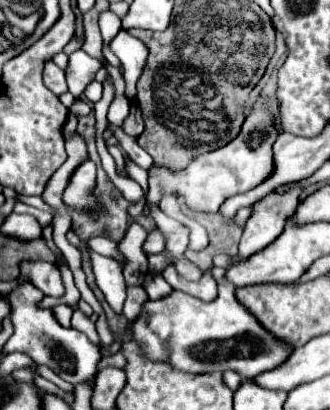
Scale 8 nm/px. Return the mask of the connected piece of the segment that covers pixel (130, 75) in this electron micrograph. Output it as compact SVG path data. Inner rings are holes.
M121 30L121 32L109 42L109 48L111 48L111 52L113 52L115 56L119 56L121 64L123 64L123 68L125 68L125 74L123 74L123 76L125 76L125 82L127 82L125 96L127 96L129 100L133 100L133 98L135 98L135 82L137 82L137 78L139 78L141 72L143 72L145 58L147 58L149 50L147 50L147 46L145 46L141 40L129 36L125 30Z

